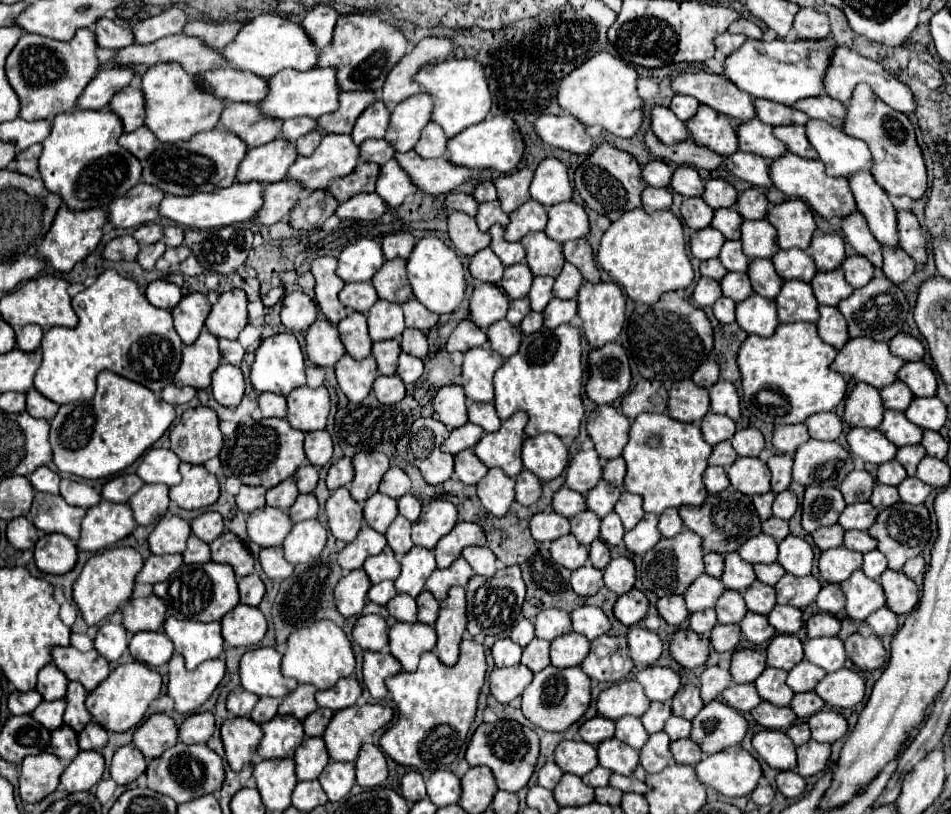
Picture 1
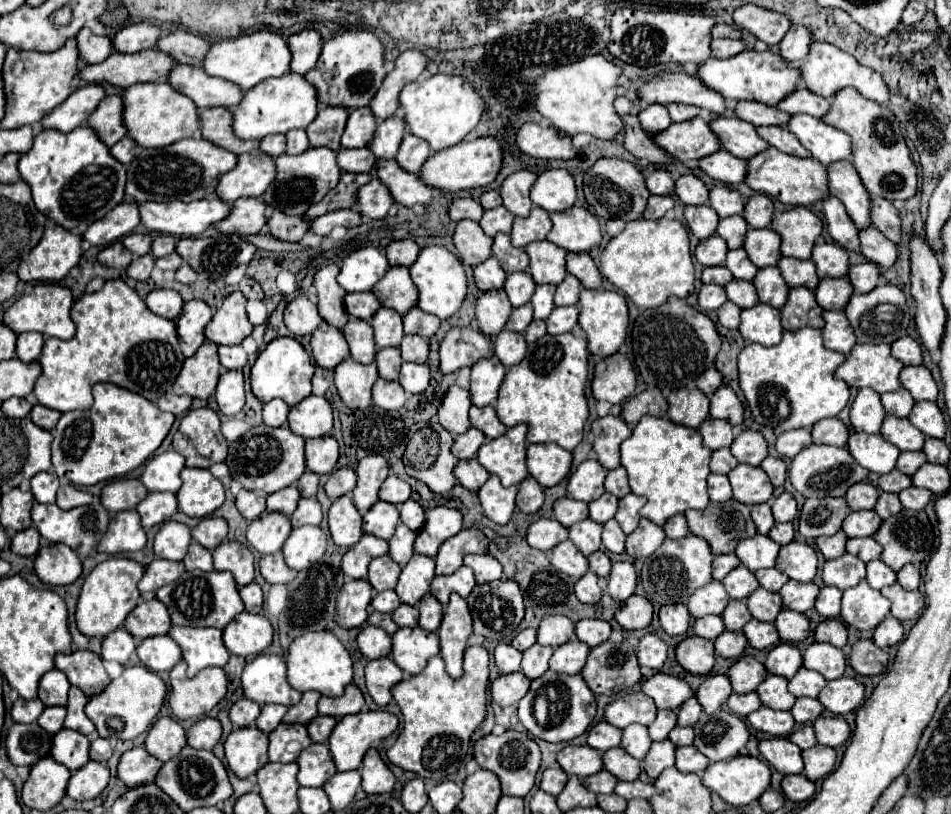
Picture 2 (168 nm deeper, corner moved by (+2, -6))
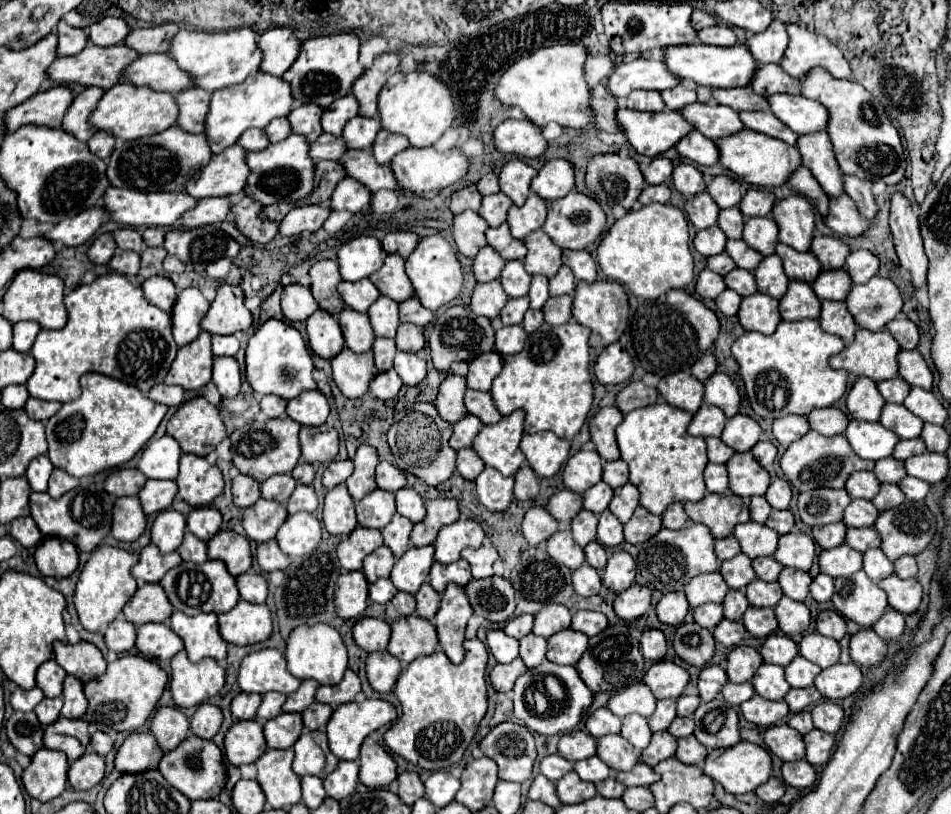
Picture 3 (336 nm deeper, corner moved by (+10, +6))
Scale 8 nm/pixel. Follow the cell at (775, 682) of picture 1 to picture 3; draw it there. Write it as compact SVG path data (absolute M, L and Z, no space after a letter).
M775 664L759 666L759 670L755 672L751 682L753 682L755 692L767 700L781 700L791 688L785 680L783 668L775 666Z

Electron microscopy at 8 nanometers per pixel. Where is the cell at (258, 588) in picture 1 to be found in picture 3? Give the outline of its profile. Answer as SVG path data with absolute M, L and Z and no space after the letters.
M245 572L245 574L237 576L237 588L239 588L239 594L243 600L255 602L255 604L263 604L269 594L265 576L255 574L255 572Z

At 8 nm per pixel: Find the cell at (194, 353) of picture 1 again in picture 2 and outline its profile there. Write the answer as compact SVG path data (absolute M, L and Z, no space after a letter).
M203 342L199 350L183 362L181 374L177 376L173 390L175 394L187 394L191 398L209 398L215 392L221 374L217 358L217 344Z

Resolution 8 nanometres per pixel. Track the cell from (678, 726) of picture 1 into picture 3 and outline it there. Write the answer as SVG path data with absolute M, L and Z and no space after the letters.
M675 718L673 724L669 726L669 734L673 734L675 738L683 738L683 736L689 736L693 734L693 718Z

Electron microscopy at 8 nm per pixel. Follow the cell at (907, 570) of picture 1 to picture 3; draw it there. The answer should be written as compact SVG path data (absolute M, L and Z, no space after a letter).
M901 556L895 562L895 574L899 578L915 578L917 576L917 562L913 556Z

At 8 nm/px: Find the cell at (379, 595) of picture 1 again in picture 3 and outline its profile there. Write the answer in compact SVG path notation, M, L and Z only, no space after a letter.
M379 578L377 582L369 584L369 598L377 604L387 604L399 590L393 586L389 578Z

